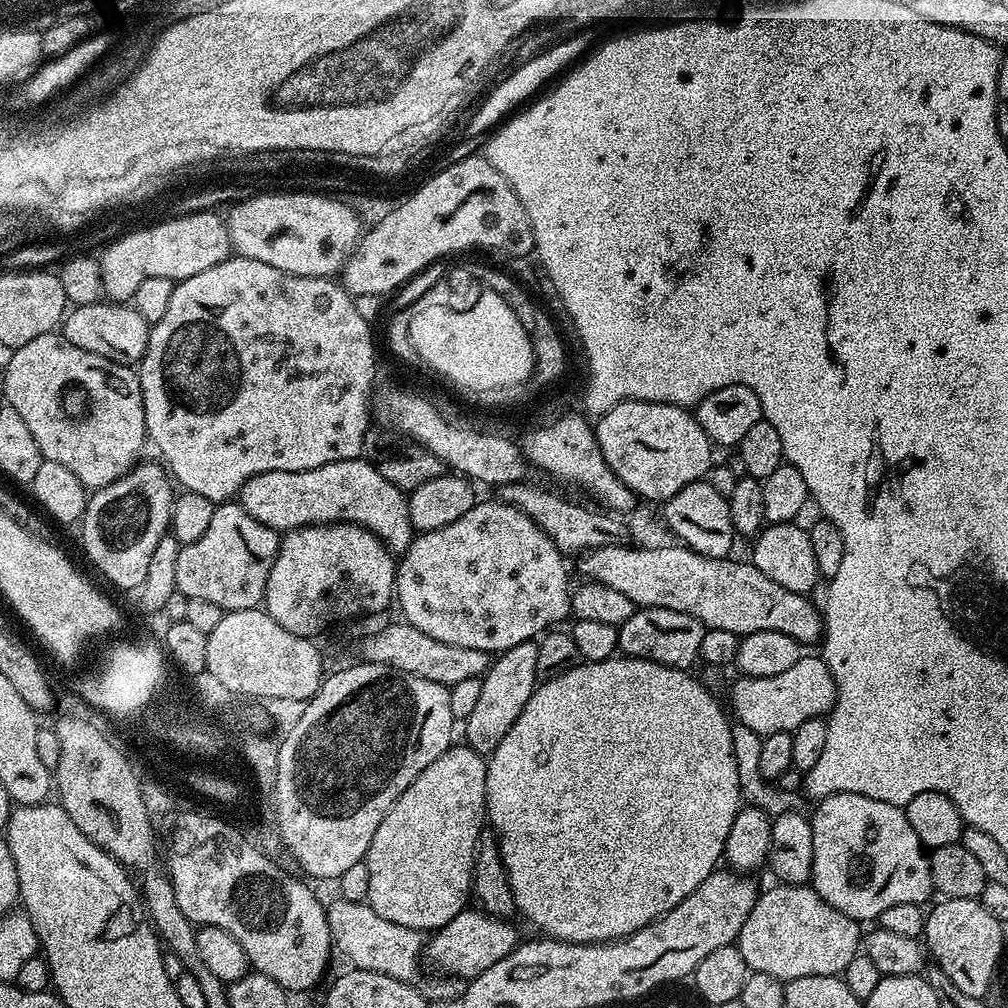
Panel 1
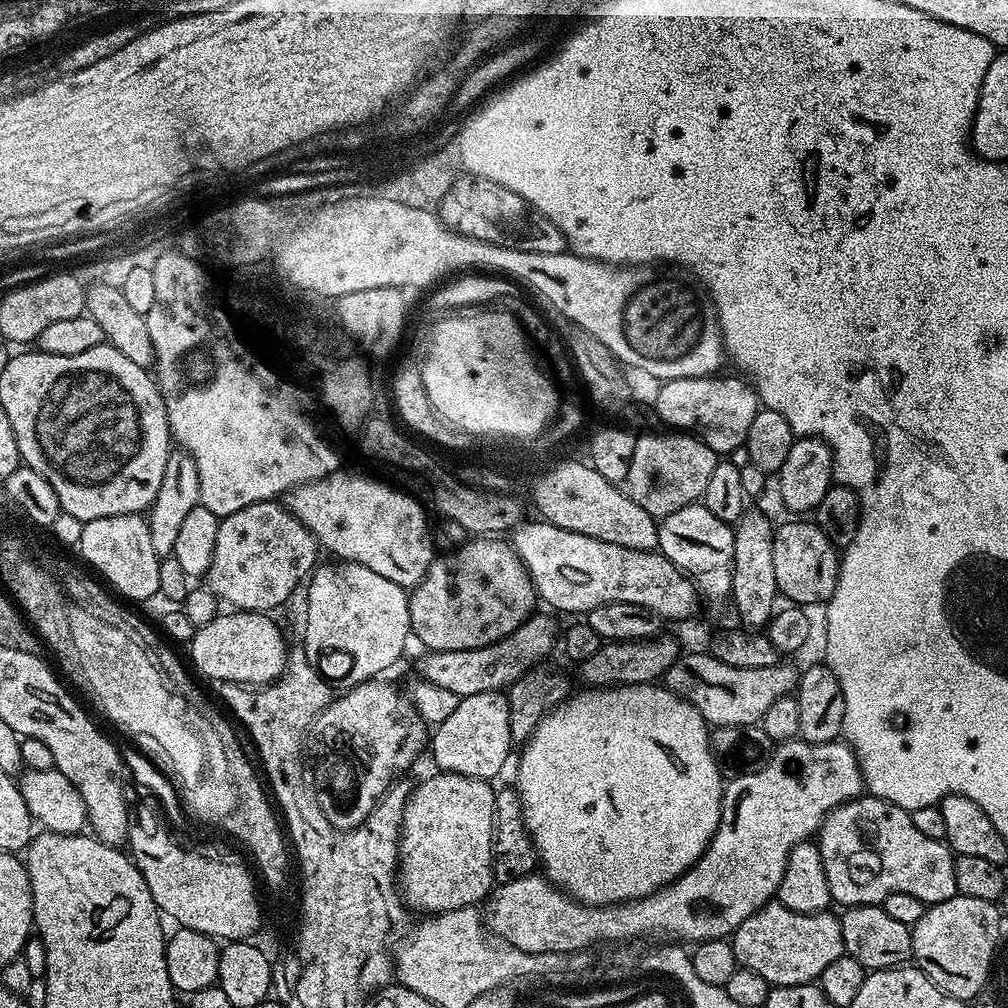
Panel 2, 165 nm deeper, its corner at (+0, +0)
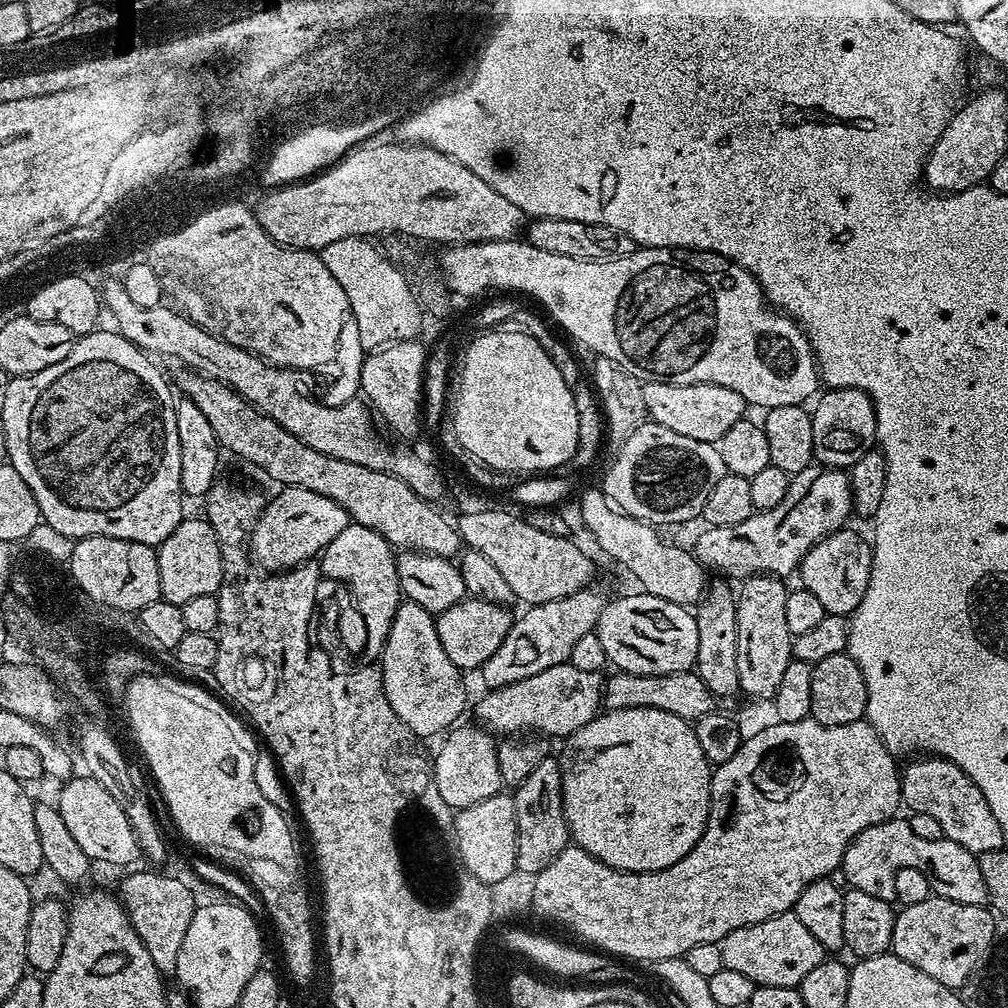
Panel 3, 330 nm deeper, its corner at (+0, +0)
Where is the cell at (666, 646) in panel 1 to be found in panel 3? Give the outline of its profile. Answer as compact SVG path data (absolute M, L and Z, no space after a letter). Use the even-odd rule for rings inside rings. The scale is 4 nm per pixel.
M569 662L550 666L550 670L542 670L542 674L522 678L522 682L485 691L485 696L476 704L476 720L496 734L504 732L500 734L539 734L544 738L567 738L586 726L586 722L590 722L601 711L605 683L605 677L600 672L578 670L578 667Z

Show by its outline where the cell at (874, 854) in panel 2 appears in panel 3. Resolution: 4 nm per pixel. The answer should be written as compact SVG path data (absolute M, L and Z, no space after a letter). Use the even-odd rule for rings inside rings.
M893 818L872 824L848 844L840 867L849 887L863 890L876 898L893 901L894 878L898 870L913 868L926 874L933 893L950 902L983 905L988 899L982 870L978 870L977 853L958 846L953 840L930 842L910 830L907 819ZM901 819L901 820L900 820Z

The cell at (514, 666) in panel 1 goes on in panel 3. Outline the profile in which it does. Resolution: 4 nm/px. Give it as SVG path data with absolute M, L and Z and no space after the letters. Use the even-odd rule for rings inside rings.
M455 725L448 730L432 760L435 786L443 801L453 810L469 808L486 798L499 795L503 789L495 737L479 725L462 725Z

